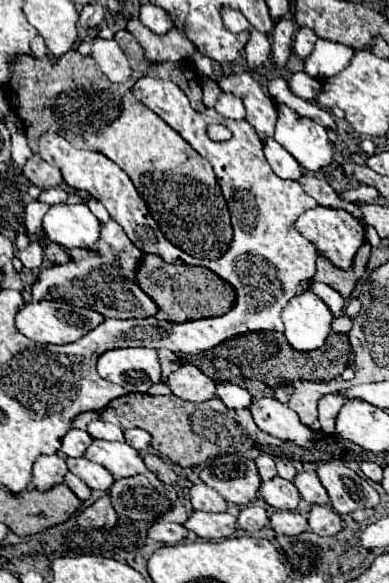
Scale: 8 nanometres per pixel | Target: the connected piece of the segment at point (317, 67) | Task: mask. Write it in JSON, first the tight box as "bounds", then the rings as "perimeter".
{"bounds":[303,40,353,80],"perimeter":[[[317,40],[313,52],[303,60],[303,72],[317,80],[325,80],[333,74],[339,74],[349,60],[353,58],[353,50],[329,40]]]}

